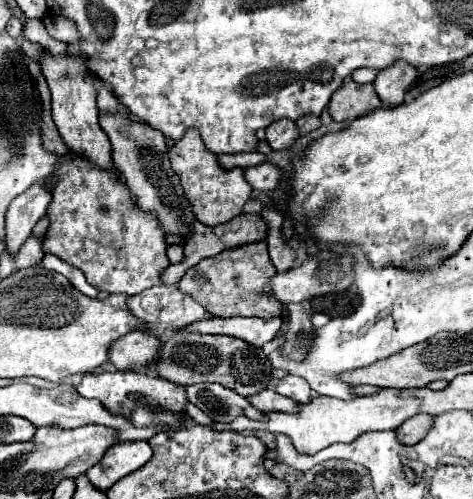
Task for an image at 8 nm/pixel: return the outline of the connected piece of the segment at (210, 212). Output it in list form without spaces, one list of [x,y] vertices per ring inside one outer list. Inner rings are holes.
[[[188,129],[184,133],[184,137],[168,149],[168,157],[170,157],[172,169],[176,171],[176,175],[182,181],[188,201],[192,201],[192,205],[196,209],[200,223],[220,225],[220,223],[228,223],[230,219],[234,219],[236,215],[242,213],[244,203],[252,195],[252,187],[244,179],[244,171],[240,167],[230,169],[230,171],[222,169],[218,165],[216,155],[206,149],[206,145],[196,129]]]

